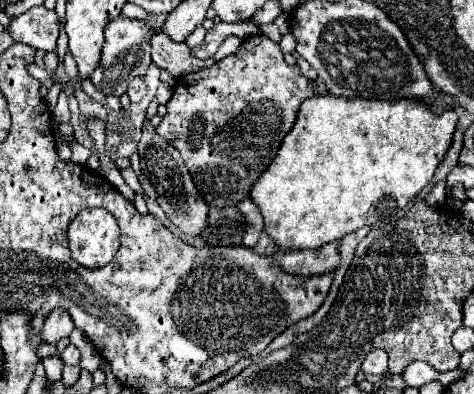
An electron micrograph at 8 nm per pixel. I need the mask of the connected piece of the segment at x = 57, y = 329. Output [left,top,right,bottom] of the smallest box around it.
[41,308,73,346]

